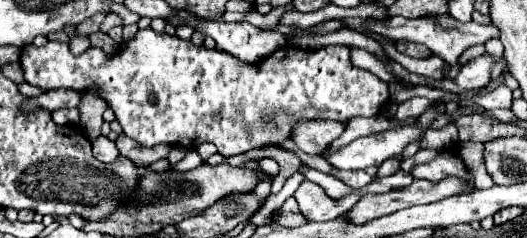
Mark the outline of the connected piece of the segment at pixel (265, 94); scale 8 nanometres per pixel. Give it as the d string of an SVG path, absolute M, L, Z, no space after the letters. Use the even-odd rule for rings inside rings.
M142 29L134 35L134 39L130 39L128 43L122 43L120 49L114 53L114 55L108 55L104 53L102 49L96 49L96 47L90 47L86 49L82 55L72 55L72 51L68 49L68 43L62 43L62 41L48 41L44 47L36 47L36 45L26 45L22 47L22 53L20 53L20 65L22 65L22 71L24 71L24 79L26 83L34 85L34 87L40 87L44 91L52 91L52 89L72 89L72 91L78 91L78 93L84 93L84 91L94 91L98 97L102 97L108 107L114 111L116 115L116 121L122 125L124 133L128 137L132 137L134 141L138 141L140 145L146 145L146 147L154 147L154 145L160 145L160 143L168 143L168 145L178 145L178 147L184 147L184 149L196 149L196 145L204 143L204 141L210 141L216 145L218 153L224 155L224 157L230 157L230 155L238 155L238 153L246 153L250 149L256 149L256 147L268 147L270 143L278 143L278 141L284 141L290 137L290 131L292 131L292 125L294 121L298 119L330 119L330 121L342 121L342 123L348 123L350 119L354 117L374 117L382 111L382 107L386 105L390 93L388 93L388 83L384 83L382 79L378 79L376 75L372 75L370 71L364 71L364 69L358 69L350 63L350 51L346 45L328 45L328 47L320 47L320 49L302 49L302 47L282 47L278 51L274 51L270 57L266 57L264 61L260 63L240 63L236 61L234 57L230 57L230 53L224 53L220 49L206 49L204 45L196 47L194 43L190 41L182 41L178 37L170 37L168 33L154 33L152 29ZM150 95L156 95L158 103L150 103Z

